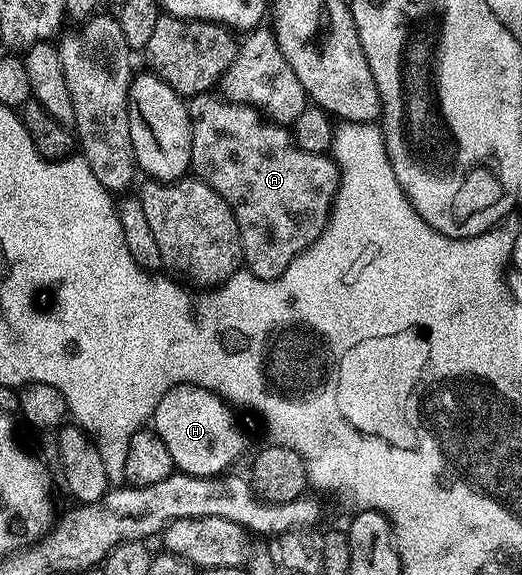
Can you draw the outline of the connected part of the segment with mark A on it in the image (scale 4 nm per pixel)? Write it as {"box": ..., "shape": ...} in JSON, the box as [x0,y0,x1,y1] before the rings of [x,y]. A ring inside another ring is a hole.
{"box":[188,92,339,280],"shape":[[[207,92],[197,94],[195,98],[189,99],[188,109],[190,111],[190,121],[192,123],[192,160],[190,161],[190,170],[193,177],[199,178],[208,188],[212,188],[232,208],[232,216],[236,216],[236,224],[240,232],[240,244],[242,245],[242,261],[245,269],[255,274],[257,278],[272,280],[292,264],[292,260],[301,250],[306,250],[322,234],[322,229],[326,227],[330,218],[330,207],[332,205],[334,192],[338,187],[339,169],[335,165],[333,157],[325,153],[313,154],[307,150],[301,150],[294,142],[291,131],[287,127],[278,125],[277,122],[267,120],[253,106],[243,106],[240,102],[231,102],[225,97],[217,96],[213,98],[213,93]]]}

